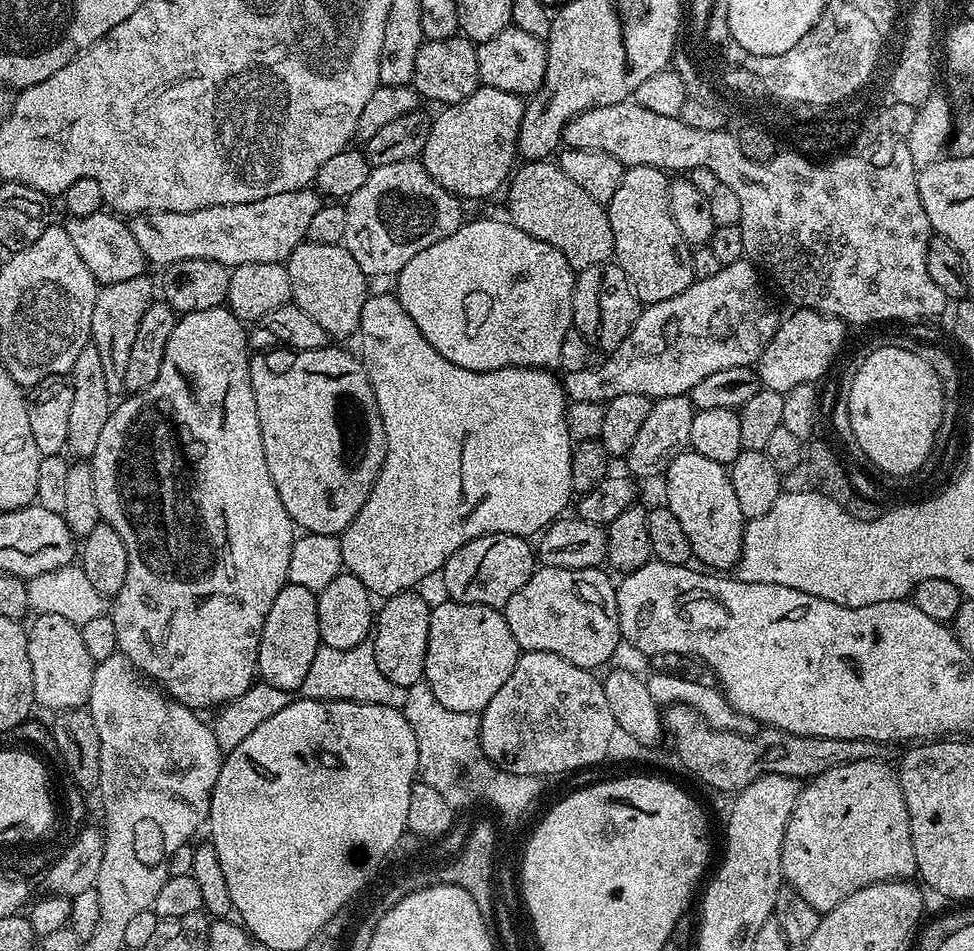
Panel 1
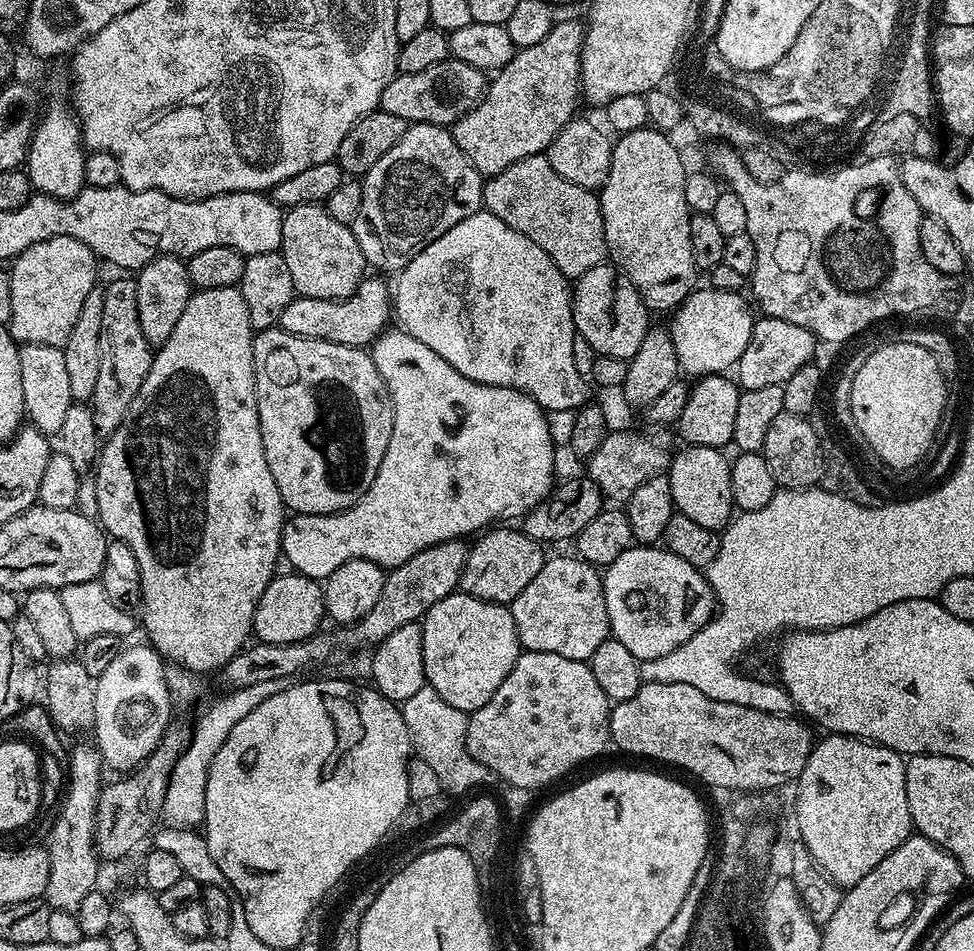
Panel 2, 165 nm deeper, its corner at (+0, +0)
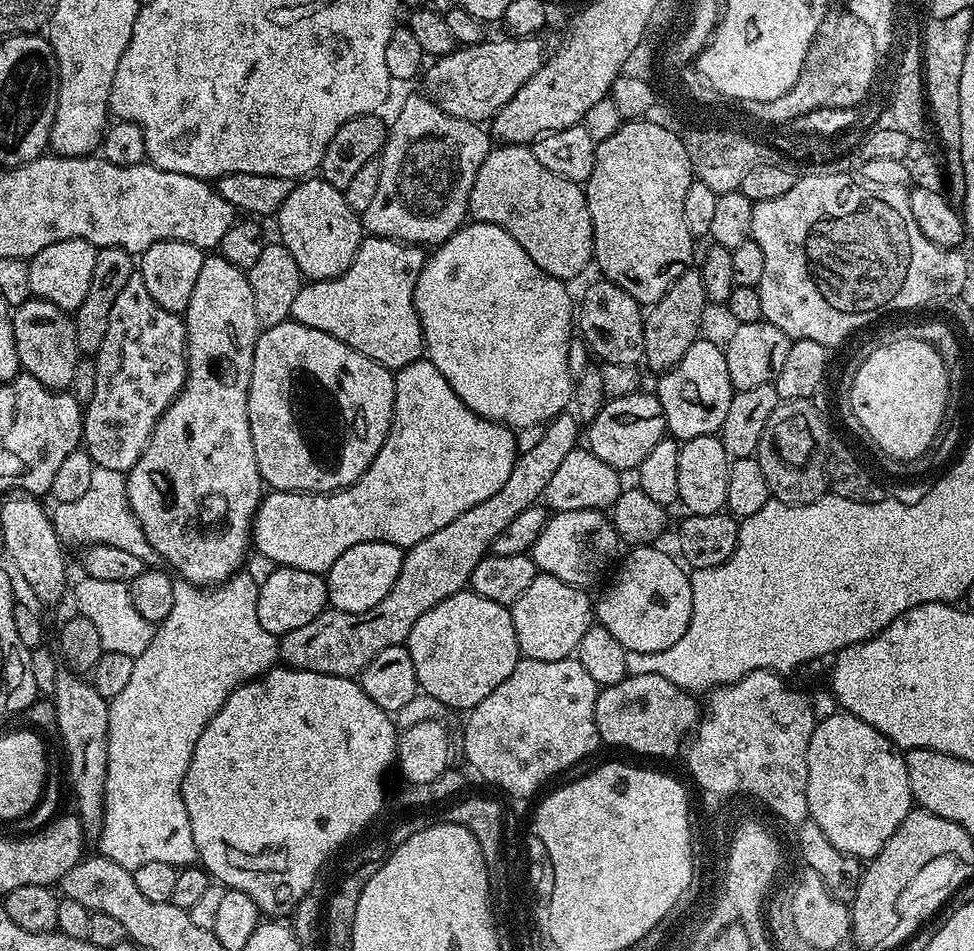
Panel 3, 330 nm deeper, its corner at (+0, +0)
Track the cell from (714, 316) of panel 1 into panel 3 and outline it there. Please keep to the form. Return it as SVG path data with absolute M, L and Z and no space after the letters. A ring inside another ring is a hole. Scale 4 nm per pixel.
M475 222L465 223L459 228L449 240L435 249L436 252L427 257L424 261L422 274L418 274L418 286L414 286L414 306L418 310L418 318L422 326L424 335L424 350L427 359L431 360L432 365L450 382L454 394L474 410L474 414L484 416L487 420L495 420L497 424L507 424L513 430L519 430L526 426L535 424L545 425L553 416L559 416L569 407L572 399L572 386L574 377L570 374L566 354L570 350L570 342L574 339L574 296L568 293L569 285L563 280L554 278L550 274L543 272L526 250L493 224L477 224Z

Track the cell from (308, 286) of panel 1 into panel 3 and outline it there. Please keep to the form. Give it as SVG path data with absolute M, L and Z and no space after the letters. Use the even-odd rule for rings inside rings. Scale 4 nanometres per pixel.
M304 178L286 194L286 202L274 215L276 228L280 231L279 243L284 245L290 254L294 254L294 262L298 262L301 277L313 280L329 280L338 278L351 266L360 249L360 243L366 239L366 233L361 217L352 209L350 202L346 202L343 191L323 178Z

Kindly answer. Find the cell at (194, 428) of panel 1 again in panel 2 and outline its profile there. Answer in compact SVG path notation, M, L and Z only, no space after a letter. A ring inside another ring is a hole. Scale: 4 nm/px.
M239 287L193 291L192 297L186 302L186 310L182 310L182 318L178 318L178 323L174 325L174 330L170 334L170 338L166 338L166 342L155 349L152 365L150 366L150 374L146 374L146 382L142 382L142 390L138 390L134 402L130 402L130 410L126 414L122 426L118 426L118 430L114 430L114 434L103 441L100 455L94 465L96 516L99 523L111 539L126 542L126 546L130 546L130 550L134 550L134 558L138 558L140 604L142 605L142 609L144 608L142 628L148 631L148 636L146 636L147 643L151 644L161 656L167 658L173 665L187 668L193 674L212 672L215 668L216 670L223 669L224 665L228 664L249 643L250 637L253 635L252 619L256 613L256 607L260 604L260 599L266 590L266 586L272 581L272 577L275 576L275 562L277 562L281 554L280 543L282 542L282 534L284 533L286 509L282 502L282 494L278 494L278 482L274 482L274 474L270 474L270 465L266 463L266 450L262 446L262 430L258 422L258 402L256 401L256 371L254 370L254 354L252 353L253 335L254 329L250 323L250 310L246 310L246 298L242 298Z

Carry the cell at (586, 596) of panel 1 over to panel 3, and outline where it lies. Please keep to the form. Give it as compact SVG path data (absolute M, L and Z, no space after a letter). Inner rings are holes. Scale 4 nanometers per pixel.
M541 572L534 578L534 582L530 582L530 586L526 586L526 590L522 590L522 594L510 605L512 621L514 622L514 630L518 638L518 646L520 647L521 657L529 660L541 660L542 662L554 662L555 660L567 660L573 655L578 646L578 642L582 642L582 634L586 634L586 630L592 627L594 623L594 600L588 597L589 593L583 588L576 588L572 584L562 582L562 578L554 578L550 574Z

